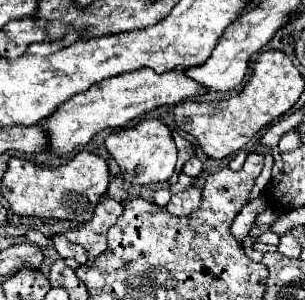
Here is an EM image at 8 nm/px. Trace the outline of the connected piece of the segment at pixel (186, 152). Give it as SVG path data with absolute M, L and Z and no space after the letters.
M172 131L172 137L174 137L174 141L176 141L176 149L178 149L178 161L176 161L176 173L180 173L182 171L182 165L194 155L194 147L192 147L192 143L190 141L186 141L182 135L180 135L180 131Z

